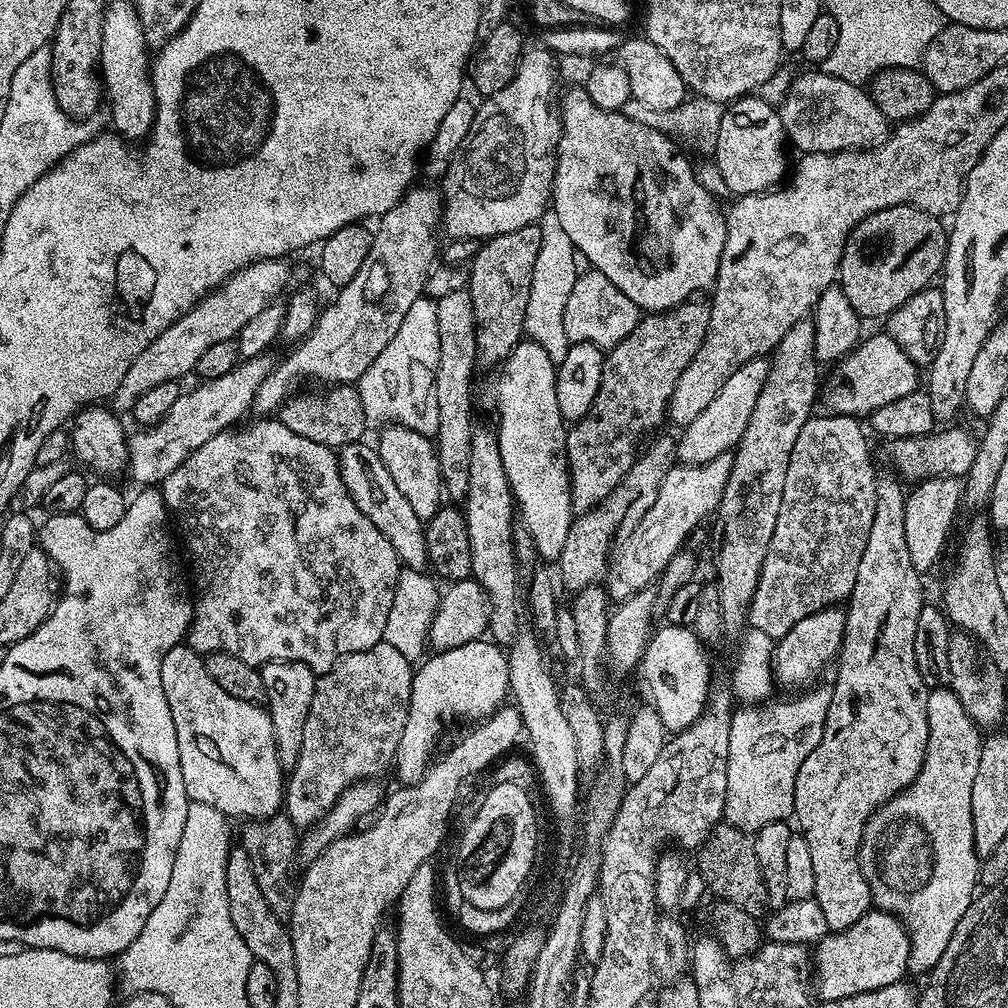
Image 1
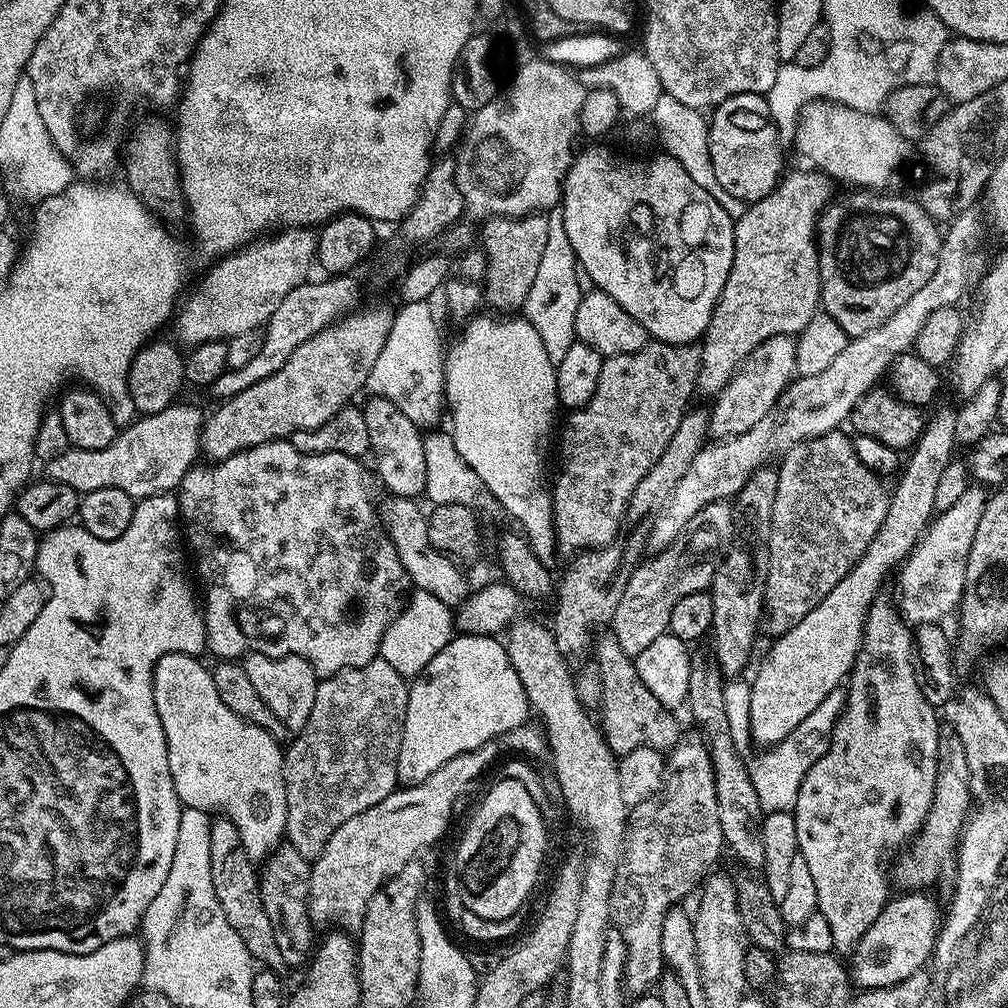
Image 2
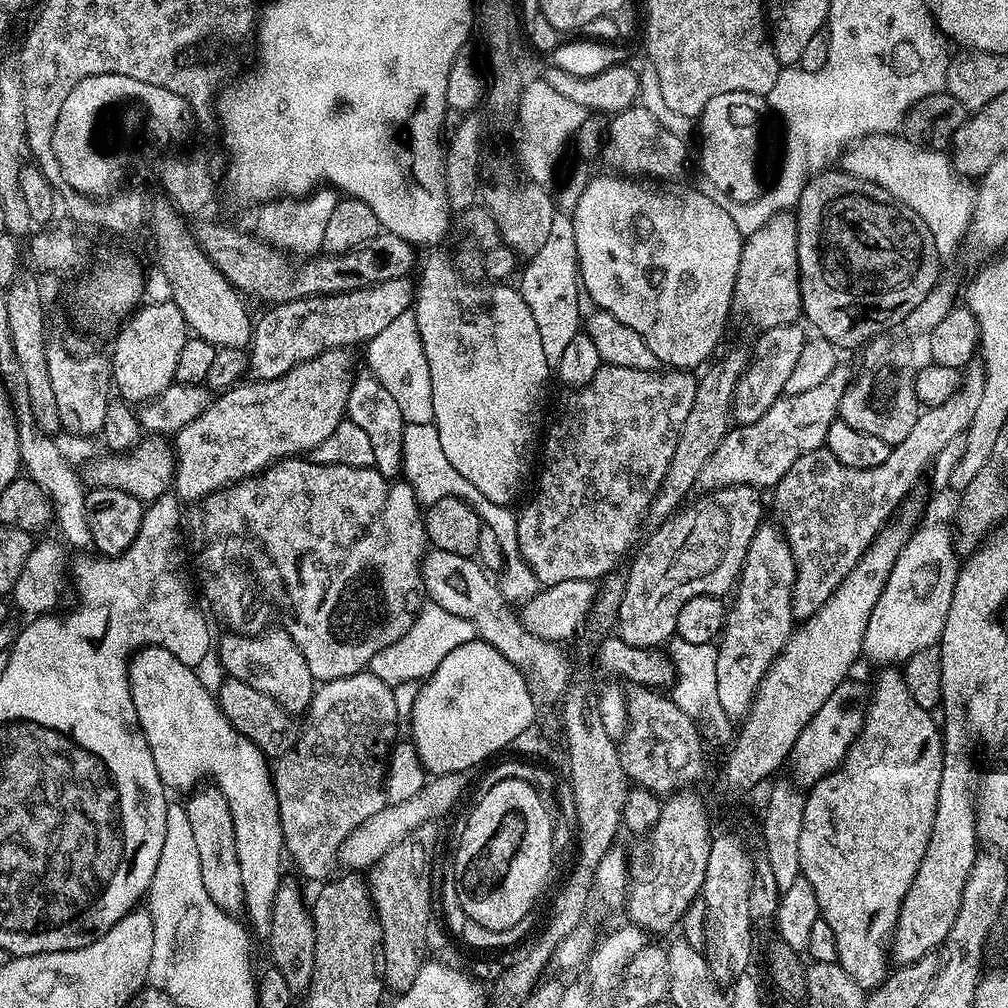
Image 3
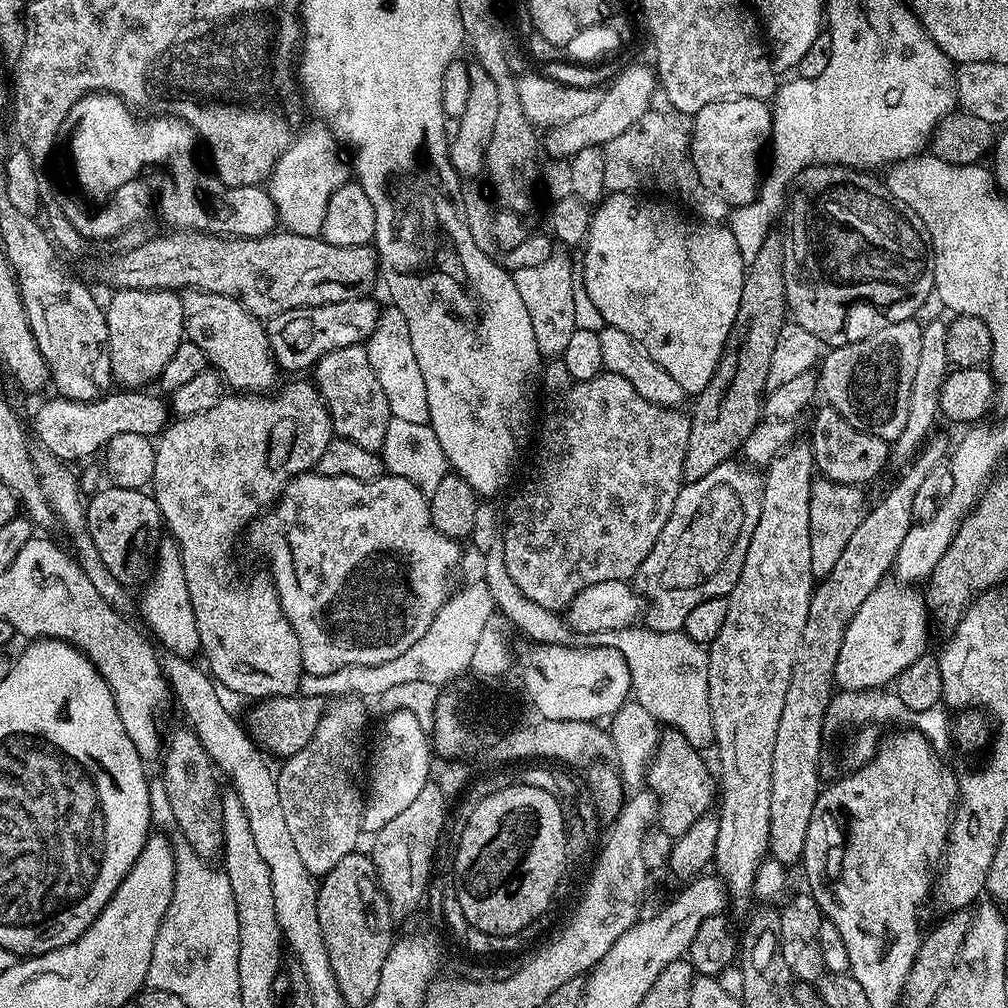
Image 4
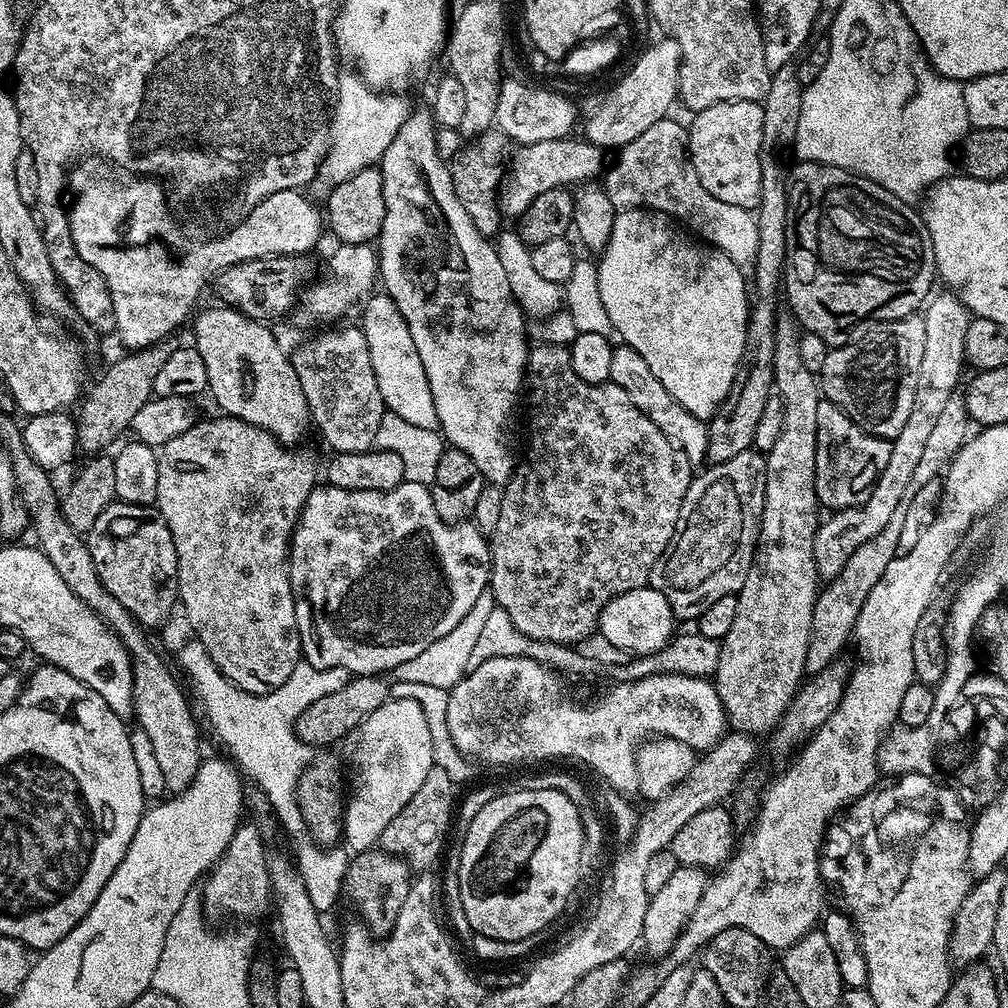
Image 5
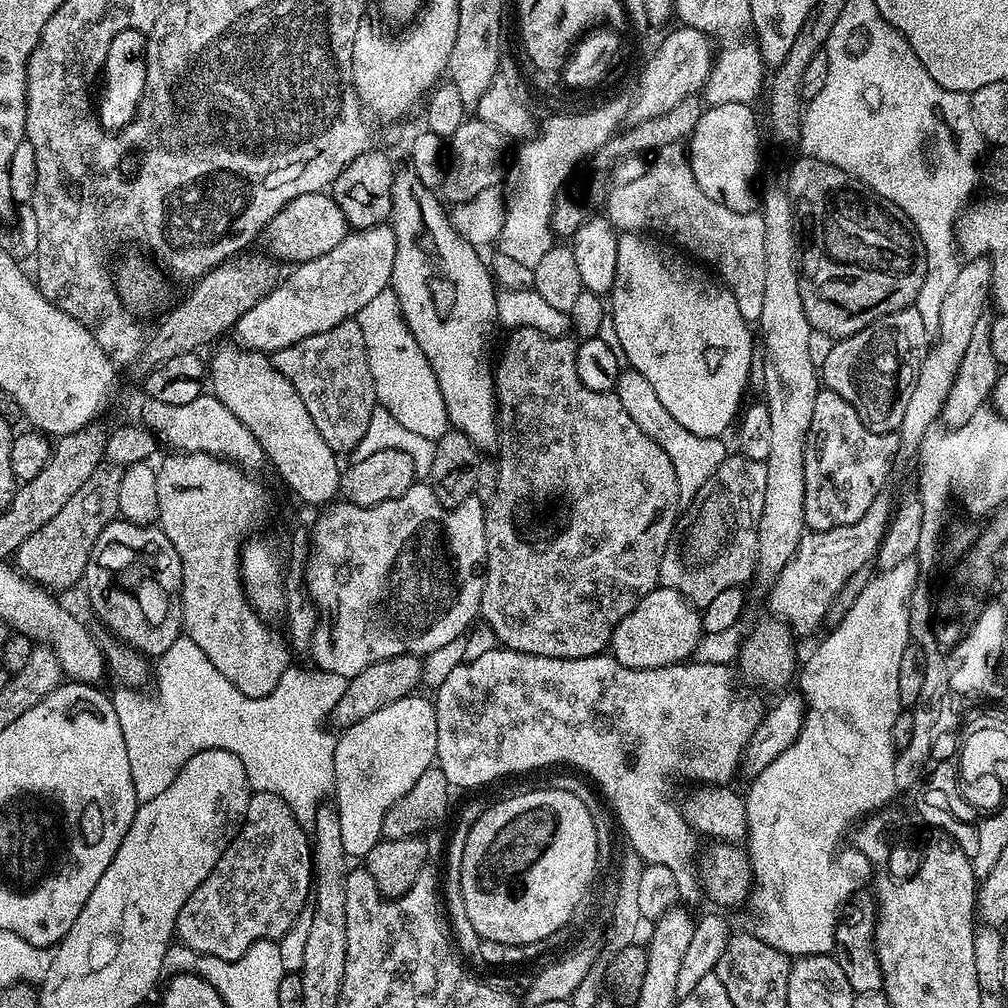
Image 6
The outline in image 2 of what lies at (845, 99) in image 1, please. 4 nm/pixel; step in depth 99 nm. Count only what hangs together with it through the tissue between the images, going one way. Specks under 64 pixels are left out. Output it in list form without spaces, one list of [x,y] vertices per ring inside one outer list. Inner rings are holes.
[[[810,100],[796,117],[794,133],[796,148],[809,160],[813,169],[823,172],[835,181],[842,180],[848,186],[861,189],[884,190],[892,180],[892,175],[904,164],[908,156],[909,141],[898,134],[898,130],[888,121],[887,116],[874,112],[863,112],[848,108],[844,104],[833,104],[827,100]]]

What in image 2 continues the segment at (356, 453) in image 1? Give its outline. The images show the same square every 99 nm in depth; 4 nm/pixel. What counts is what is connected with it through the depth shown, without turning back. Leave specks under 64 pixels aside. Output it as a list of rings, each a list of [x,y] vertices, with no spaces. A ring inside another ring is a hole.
[[[388,498],[388,501],[378,508],[384,532],[394,542],[394,550],[404,567],[405,577],[413,589],[430,594],[433,600],[449,606],[458,606],[470,594],[468,580],[464,577],[465,569],[455,564],[446,554],[442,554],[430,542],[428,521],[423,515],[412,513],[413,501],[408,498]]]

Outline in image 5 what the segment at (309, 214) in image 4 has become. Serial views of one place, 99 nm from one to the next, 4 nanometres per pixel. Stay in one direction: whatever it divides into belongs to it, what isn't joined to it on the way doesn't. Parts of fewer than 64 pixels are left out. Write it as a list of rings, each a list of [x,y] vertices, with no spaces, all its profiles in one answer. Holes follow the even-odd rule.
[[[352,74],[349,80],[343,80],[341,79],[338,84],[340,97],[337,98],[336,104],[334,100],[334,111],[331,113],[328,126],[328,149],[324,151],[324,159],[320,162],[318,173],[319,179],[321,181],[324,179],[328,186],[346,182],[346,178],[358,174],[358,170],[366,170],[379,165],[386,146],[390,146],[390,142],[394,140],[398,130],[402,128],[414,111],[413,105],[408,105],[404,94],[385,94],[383,91],[370,88],[356,74]]]

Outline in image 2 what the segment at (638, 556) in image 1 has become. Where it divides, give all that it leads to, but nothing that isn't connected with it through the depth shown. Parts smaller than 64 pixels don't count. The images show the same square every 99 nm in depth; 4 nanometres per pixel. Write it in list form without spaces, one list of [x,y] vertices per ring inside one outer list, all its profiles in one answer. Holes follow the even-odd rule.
[[[969,210],[958,214],[943,229],[938,266],[934,266],[930,282],[925,282],[911,296],[910,302],[898,306],[898,310],[894,310],[894,314],[890,314],[890,318],[886,318],[882,326],[866,330],[866,334],[861,336],[851,337],[846,350],[842,350],[842,354],[838,354],[838,358],[834,358],[834,362],[830,362],[826,370],[813,376],[796,376],[780,396],[779,405],[772,408],[770,414],[762,418],[762,422],[750,426],[746,434],[705,443],[652,522],[646,544],[647,547],[652,547],[653,553],[670,546],[670,542],[674,542],[678,534],[682,534],[686,522],[690,522],[690,518],[694,518],[698,510],[719,500],[728,502],[735,498],[750,474],[765,467],[774,456],[783,457],[785,452],[789,452],[803,440],[837,431],[841,427],[840,423],[843,420],[845,423],[851,417],[857,402],[868,393],[868,389],[877,387],[879,380],[876,379],[883,372],[885,375],[891,369],[893,361],[915,345],[918,330],[922,330],[926,318],[930,318],[934,310],[951,308],[961,303],[959,300],[967,294],[972,271],[976,268],[976,251],[980,248],[984,228],[986,232],[985,221],[981,213],[977,212]]]

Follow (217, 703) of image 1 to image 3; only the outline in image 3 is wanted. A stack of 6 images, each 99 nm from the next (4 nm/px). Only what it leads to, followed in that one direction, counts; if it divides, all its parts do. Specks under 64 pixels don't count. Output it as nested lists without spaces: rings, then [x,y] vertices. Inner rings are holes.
[[[145,646],[131,657],[128,666],[128,685],[130,686],[130,694],[134,702],[134,710],[136,717],[140,723],[140,729],[144,731],[146,742],[150,746],[150,754],[154,754],[154,766],[158,766],[158,774],[162,778],[165,789],[173,790],[177,788],[178,791],[187,793],[189,790],[195,789],[197,785],[209,776],[211,783],[219,788],[220,792],[226,798],[226,802],[230,806],[230,814],[234,822],[234,838],[238,842],[238,866],[242,866],[242,894],[244,895],[244,908],[248,912],[247,923],[250,925],[253,933],[260,932],[266,934],[270,930],[270,914],[274,910],[274,894],[278,894],[278,886],[282,882],[282,875],[280,876],[280,867],[283,866],[284,860],[286,864],[286,849],[284,846],[284,835],[282,834],[282,826],[280,825],[280,815],[278,814],[278,806],[276,805],[276,792],[272,789],[272,773],[270,771],[269,757],[265,756],[263,752],[258,750],[258,746],[254,746],[254,742],[250,742],[238,730],[234,730],[234,726],[222,714],[220,705],[216,703],[215,695],[210,691],[206,685],[200,681],[200,676],[191,668],[191,663],[185,662],[181,657],[170,654],[170,650],[165,648],[154,648]]]

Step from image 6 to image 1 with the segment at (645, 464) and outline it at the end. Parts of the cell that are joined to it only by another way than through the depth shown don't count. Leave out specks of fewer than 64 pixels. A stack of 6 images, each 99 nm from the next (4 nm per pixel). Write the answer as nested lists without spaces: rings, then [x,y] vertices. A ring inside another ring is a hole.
[[[689,298],[685,304],[669,308],[666,312],[641,315],[638,326],[630,330],[630,334],[626,334],[622,342],[607,349],[602,366],[602,382],[598,386],[598,394],[594,398],[592,409],[581,420],[575,421],[566,432],[573,513],[589,512],[595,504],[601,504],[630,470],[641,447],[640,439],[647,432],[655,433],[657,431],[655,428],[660,423],[665,423],[670,394],[674,392],[678,378],[682,378],[682,370],[690,366],[694,354],[698,354],[698,346],[702,346],[706,338],[711,309],[711,303],[704,301],[703,304],[700,298]]]

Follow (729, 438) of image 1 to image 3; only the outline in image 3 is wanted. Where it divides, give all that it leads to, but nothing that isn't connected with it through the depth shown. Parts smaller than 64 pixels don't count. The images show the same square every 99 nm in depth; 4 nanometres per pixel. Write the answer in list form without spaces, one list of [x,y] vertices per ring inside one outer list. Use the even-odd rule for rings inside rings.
[[[799,323],[774,326],[757,335],[760,337],[756,346],[751,347],[748,369],[742,374],[732,399],[732,419],[737,425],[758,422],[758,418],[762,418],[762,414],[766,414],[766,410],[770,410],[770,406],[784,395],[786,381],[798,363],[806,339],[806,333],[800,327]]]

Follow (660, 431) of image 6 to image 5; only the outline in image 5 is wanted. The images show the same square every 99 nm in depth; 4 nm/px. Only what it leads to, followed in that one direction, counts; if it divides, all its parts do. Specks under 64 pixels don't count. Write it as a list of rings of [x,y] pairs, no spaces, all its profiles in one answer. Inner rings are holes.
[[[623,342],[617,343],[612,349],[608,380],[622,386],[622,390],[626,390],[626,394],[630,394],[630,402],[634,402],[634,406],[638,406],[638,410],[642,410],[642,414],[646,414],[646,418],[650,418],[650,422],[654,422],[654,426],[658,426],[658,430],[662,430],[662,434],[666,434],[666,438],[670,438],[677,448],[681,448],[693,466],[705,463],[708,455],[707,423],[694,418],[694,414],[690,414],[690,410],[678,406],[678,402],[674,402],[674,398],[670,398],[666,386],[662,386],[662,382],[658,382],[658,378],[654,378],[650,366],[646,366],[646,362],[642,359],[642,354],[638,354],[638,350],[634,350]]]

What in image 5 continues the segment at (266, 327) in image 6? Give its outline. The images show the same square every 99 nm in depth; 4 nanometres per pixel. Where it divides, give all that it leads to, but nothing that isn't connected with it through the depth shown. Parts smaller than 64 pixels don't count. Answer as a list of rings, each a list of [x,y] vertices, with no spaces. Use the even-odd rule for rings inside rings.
[[[340,244],[336,246],[332,252],[332,257],[328,260],[328,274],[322,280],[317,279],[315,282],[309,283],[301,291],[294,317],[296,316],[296,320],[300,324],[316,324],[319,320],[338,319],[343,312],[350,311],[356,303],[357,307],[375,289],[372,287],[377,287],[379,270],[380,258],[377,249],[372,244]]]

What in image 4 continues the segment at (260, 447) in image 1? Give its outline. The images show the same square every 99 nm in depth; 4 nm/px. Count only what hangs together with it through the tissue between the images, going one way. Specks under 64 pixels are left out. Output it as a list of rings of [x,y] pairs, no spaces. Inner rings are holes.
[[[315,470],[304,472],[285,486],[278,503],[251,525],[250,532],[253,532],[253,542],[268,555],[267,567],[276,585],[276,597],[280,599],[290,626],[294,626],[294,634],[298,634],[304,672],[309,676],[335,677],[336,672],[344,672],[354,666],[374,666],[390,662],[390,658],[398,658],[398,654],[406,654],[406,650],[410,650],[410,646],[414,646],[414,642],[418,642],[418,638],[426,634],[430,622],[434,622],[434,614],[438,614],[438,610],[448,599],[448,575],[460,564],[461,545],[446,538],[446,534],[434,530],[430,522],[428,496],[406,478],[389,474],[381,474],[377,480],[359,480],[345,476],[321,476]]]

